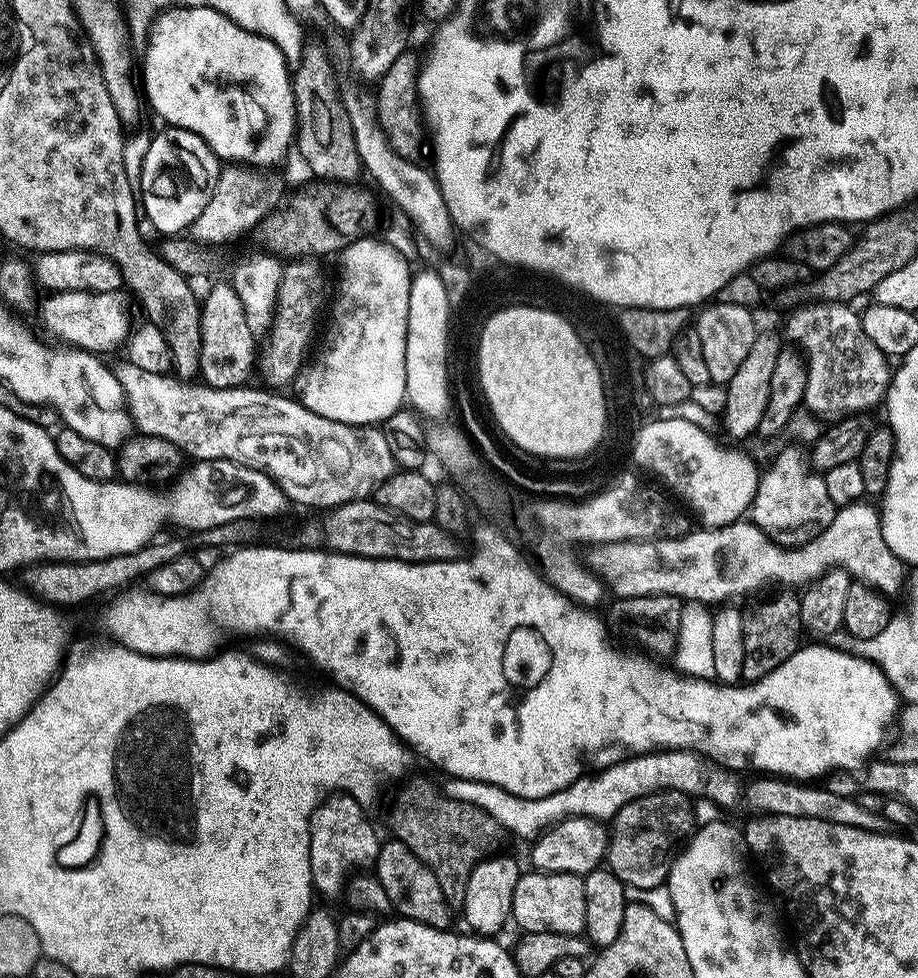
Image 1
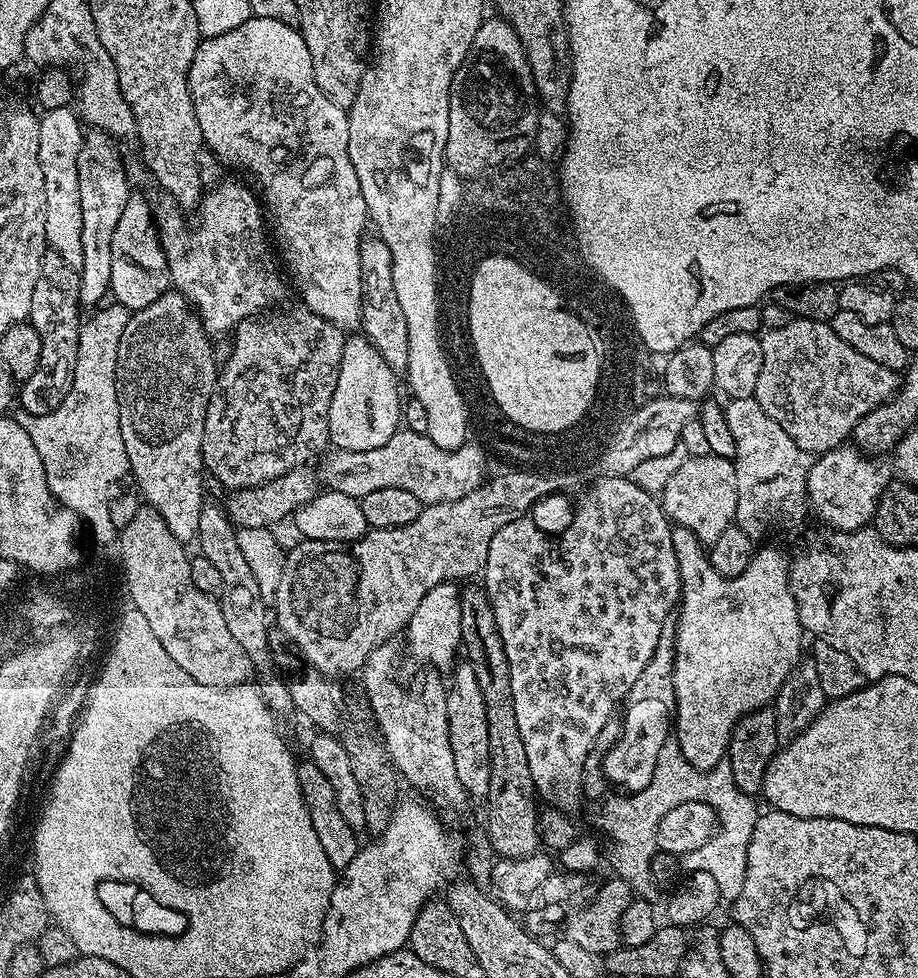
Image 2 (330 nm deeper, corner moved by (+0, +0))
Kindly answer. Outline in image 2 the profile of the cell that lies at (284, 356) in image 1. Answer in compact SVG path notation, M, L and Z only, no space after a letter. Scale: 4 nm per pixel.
M297 306L297 308L288 308L285 312L280 311L276 310L271 314L252 316L248 320L242 321L234 329L236 345L233 346L232 353L228 356L228 361L225 364L223 361L222 367L219 369L218 383L208 403L206 418L204 419L204 429L202 430L202 450L200 453L204 459L207 475L211 479L213 476L222 487L228 488L227 490L253 488L259 484L270 482L282 474L293 472L295 468L303 468L309 462L312 462L312 459L315 461L330 444L328 438L328 431L330 430L330 398L334 398L334 386L338 386L342 350L344 349L346 339L345 333L338 326L331 324L326 318L314 314L309 308Z

